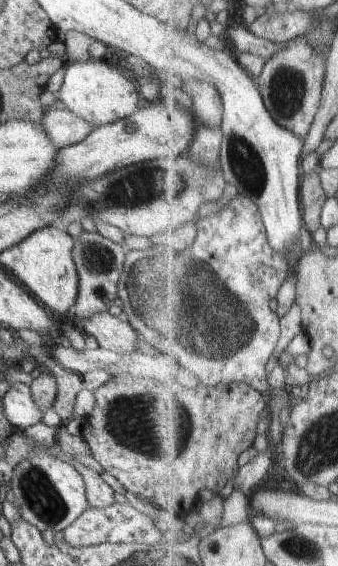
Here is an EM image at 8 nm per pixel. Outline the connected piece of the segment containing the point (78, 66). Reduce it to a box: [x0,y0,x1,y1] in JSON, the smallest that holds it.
[57,58,140,128]

